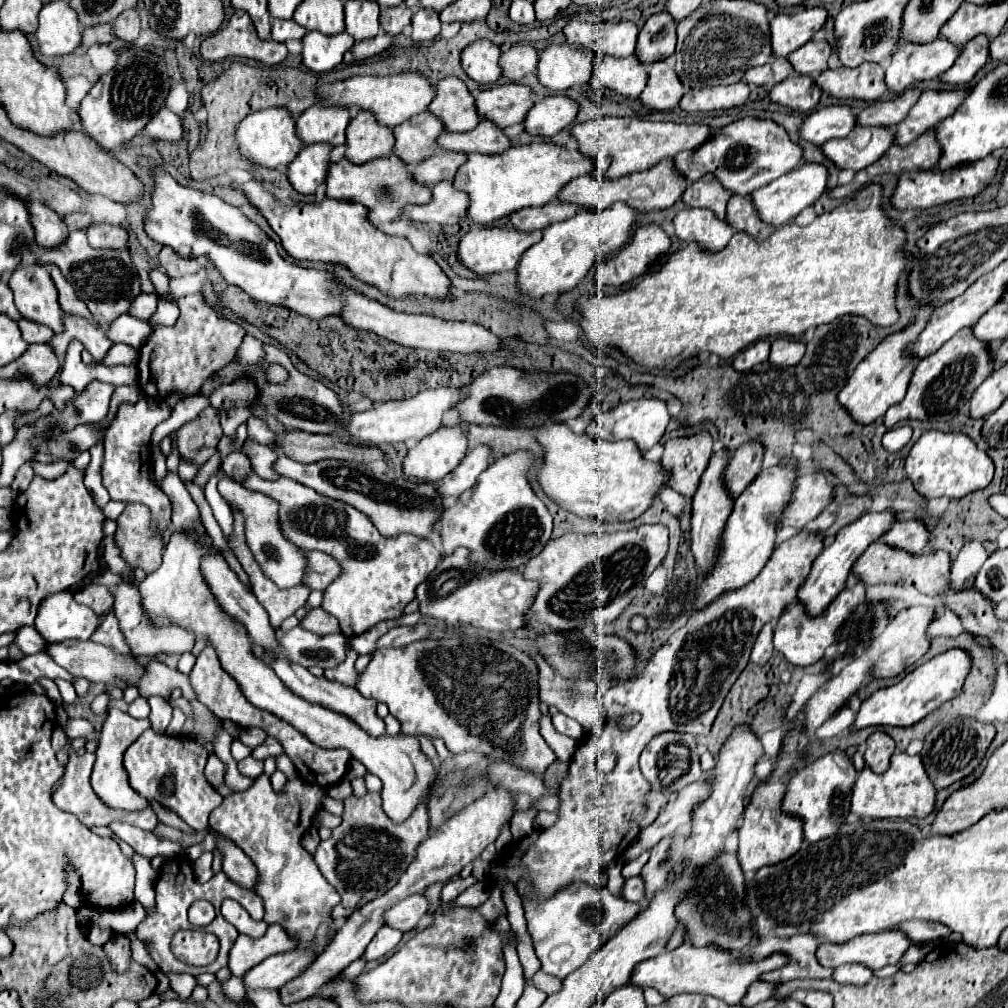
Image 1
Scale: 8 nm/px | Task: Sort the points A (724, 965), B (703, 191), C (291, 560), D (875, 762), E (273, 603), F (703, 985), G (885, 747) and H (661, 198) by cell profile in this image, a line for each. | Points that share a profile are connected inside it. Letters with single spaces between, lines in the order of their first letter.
A F
B
C
D G
E
H

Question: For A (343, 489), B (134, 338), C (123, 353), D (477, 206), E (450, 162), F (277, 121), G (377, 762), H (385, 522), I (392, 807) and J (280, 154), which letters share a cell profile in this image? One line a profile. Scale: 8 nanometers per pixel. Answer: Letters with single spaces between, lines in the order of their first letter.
A H
B
C
D
E
F J
G I

